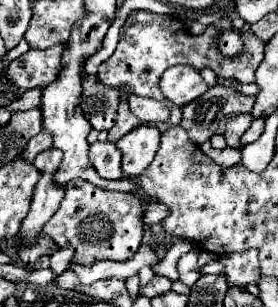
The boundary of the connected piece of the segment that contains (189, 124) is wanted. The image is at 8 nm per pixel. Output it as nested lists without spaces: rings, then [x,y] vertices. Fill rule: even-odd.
[[[215,85],[199,99],[195,99],[195,103],[189,103],[183,109],[181,127],[187,131],[195,145],[201,145],[209,141],[209,137],[217,131],[217,125],[223,117],[249,113],[253,103],[255,99],[251,95],[243,95],[231,87]]]

